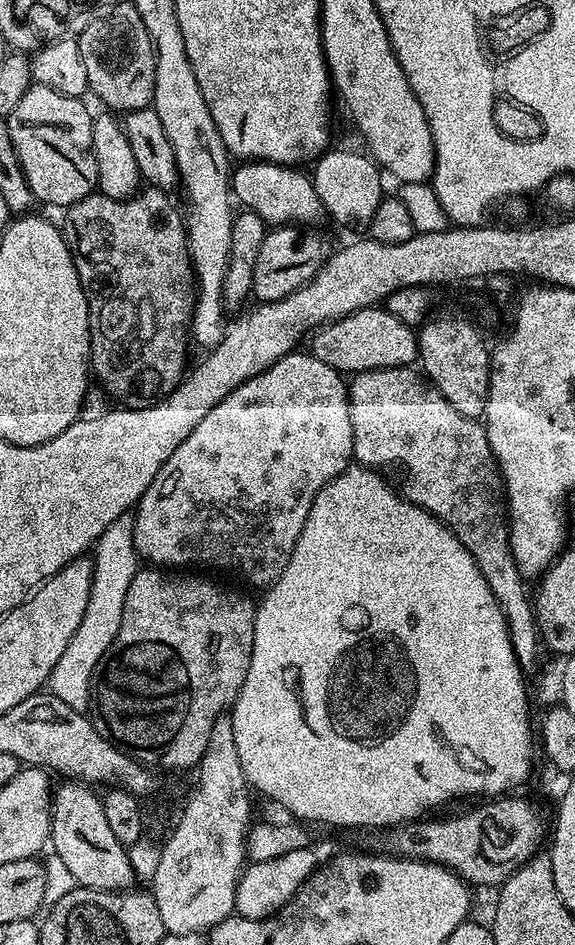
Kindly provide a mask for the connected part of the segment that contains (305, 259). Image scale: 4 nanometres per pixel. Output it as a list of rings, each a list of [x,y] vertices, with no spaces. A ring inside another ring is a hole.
[[[276,226],[265,231],[264,241],[256,255],[254,274],[252,275],[253,297],[260,302],[281,300],[297,292],[303,284],[308,284],[328,263],[330,249],[320,236],[315,236],[312,230],[301,231],[296,226]]]

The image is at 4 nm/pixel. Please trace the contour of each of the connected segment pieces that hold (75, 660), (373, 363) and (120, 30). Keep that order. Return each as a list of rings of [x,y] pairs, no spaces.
[[[131,511],[123,512],[121,516],[114,518],[114,522],[110,522],[110,526],[106,526],[104,533],[96,539],[90,602],[86,606],[86,614],[74,638],[70,638],[70,646],[66,646],[66,654],[58,658],[58,666],[54,666],[52,671],[51,692],[62,698],[66,706],[79,712],[89,711],[94,700],[94,677],[102,661],[109,655],[117,634],[120,633],[127,591],[130,590],[130,584],[134,582],[138,571],[134,525],[136,525],[135,515]]]
[[[384,306],[363,308],[354,314],[343,316],[341,320],[333,320],[323,325],[311,340],[311,355],[326,362],[326,366],[341,374],[383,368],[406,368],[413,363],[411,360],[417,359],[418,356],[417,333],[409,325],[394,318],[394,314],[390,314]]]
[[[118,2],[108,12],[97,15],[79,33],[78,43],[82,66],[86,68],[88,92],[96,95],[108,107],[105,109],[116,114],[127,114],[151,105],[156,49],[142,22],[142,14],[138,14],[132,3]]]

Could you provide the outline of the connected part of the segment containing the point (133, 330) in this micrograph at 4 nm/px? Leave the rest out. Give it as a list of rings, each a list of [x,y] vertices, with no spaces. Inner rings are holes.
[[[155,186],[145,187],[137,191],[136,195],[128,197],[126,200],[115,200],[103,194],[93,194],[82,198],[78,203],[72,204],[66,209],[68,216],[68,228],[66,236],[70,241],[72,250],[72,261],[76,264],[76,269],[80,275],[80,286],[88,296],[88,321],[91,330],[91,354],[89,365],[93,375],[118,396],[136,396],[140,402],[155,402],[163,399],[173,391],[183,379],[186,372],[186,354],[188,344],[190,345],[190,331],[192,326],[192,310],[196,302],[196,292],[194,291],[194,273],[188,254],[188,241],[186,239],[186,228],[182,223],[182,216],[176,213],[176,208],[172,205],[172,200],[167,191]],[[100,263],[108,264],[108,281],[104,284],[104,276],[96,272],[92,276],[92,268],[96,268]]]

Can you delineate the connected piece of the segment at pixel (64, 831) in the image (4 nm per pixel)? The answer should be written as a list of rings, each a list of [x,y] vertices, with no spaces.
[[[64,782],[61,788],[54,792],[54,807],[52,809],[52,831],[50,844],[55,855],[66,862],[66,870],[70,870],[73,881],[85,888],[100,888],[103,892],[115,892],[129,887],[132,880],[132,860],[128,857],[129,849],[118,842],[114,830],[110,830],[110,822],[106,818],[104,801],[98,795],[97,789],[84,782]]]

